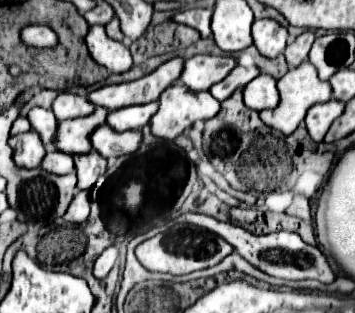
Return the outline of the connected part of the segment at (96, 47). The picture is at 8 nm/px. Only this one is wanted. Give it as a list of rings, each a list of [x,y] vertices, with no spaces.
[[[90,26],[86,36],[90,56],[108,72],[126,72],[132,66],[130,50],[124,42],[116,42],[104,34],[104,26]]]

